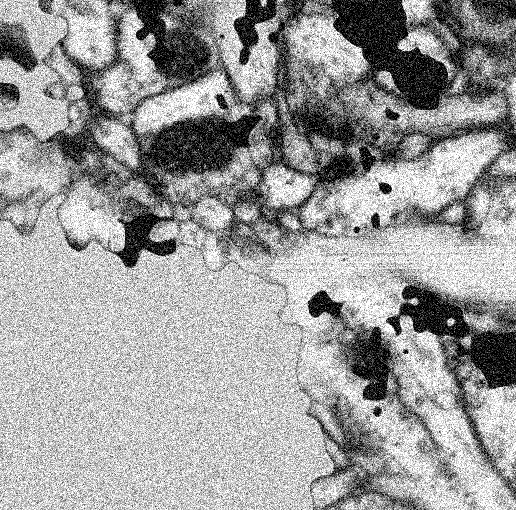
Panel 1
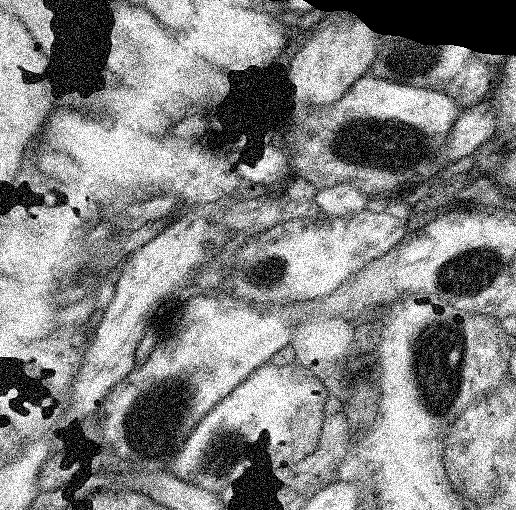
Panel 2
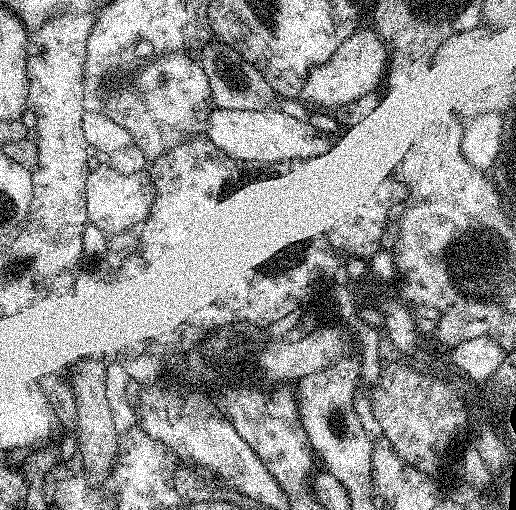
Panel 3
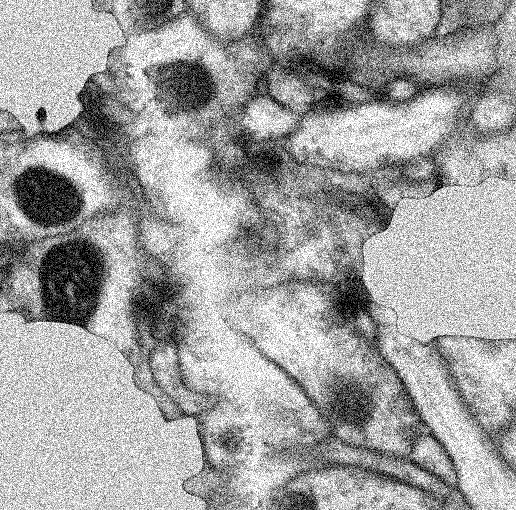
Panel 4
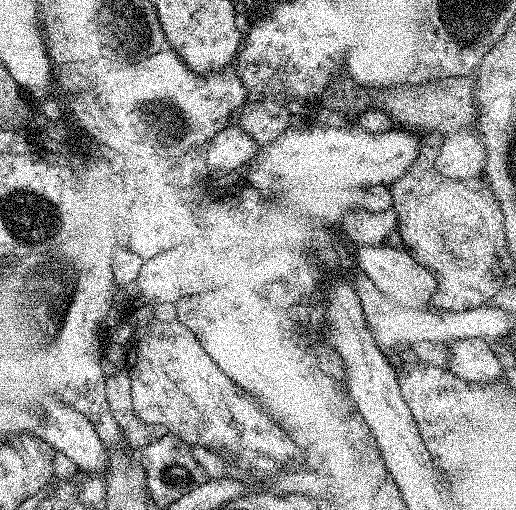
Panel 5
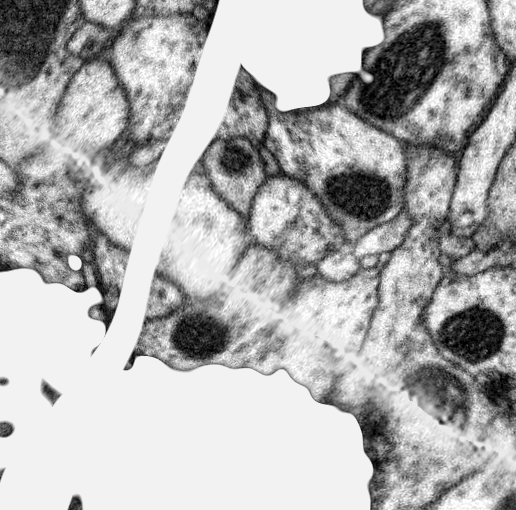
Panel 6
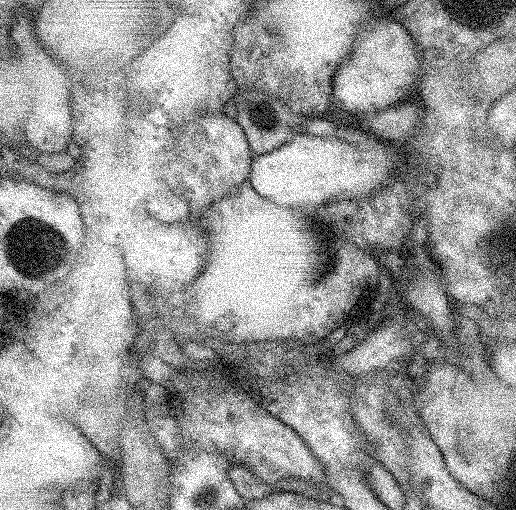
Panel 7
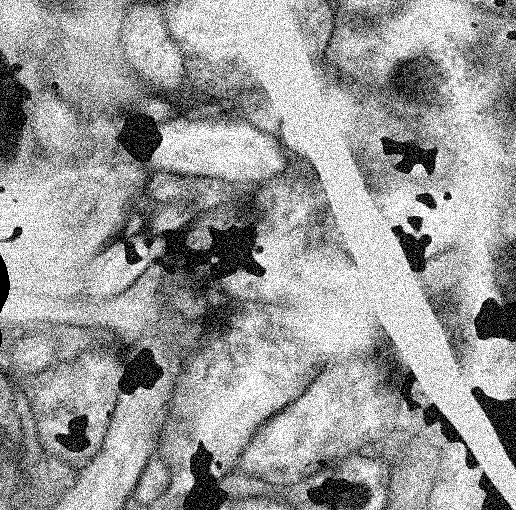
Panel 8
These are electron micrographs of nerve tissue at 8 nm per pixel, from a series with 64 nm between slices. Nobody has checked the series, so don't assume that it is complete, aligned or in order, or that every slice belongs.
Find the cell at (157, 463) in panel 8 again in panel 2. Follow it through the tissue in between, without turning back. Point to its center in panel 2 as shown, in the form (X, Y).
(56, 474)

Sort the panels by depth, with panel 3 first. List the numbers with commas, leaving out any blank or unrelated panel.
3, 7, 6, 8, 5, 4, 1, 2

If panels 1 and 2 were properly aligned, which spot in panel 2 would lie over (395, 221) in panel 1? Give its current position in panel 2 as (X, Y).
(160, 195)

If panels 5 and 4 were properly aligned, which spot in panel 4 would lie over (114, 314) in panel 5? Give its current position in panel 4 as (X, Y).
(155, 291)

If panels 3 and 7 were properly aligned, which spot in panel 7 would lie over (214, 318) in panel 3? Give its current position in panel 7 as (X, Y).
(255, 335)

